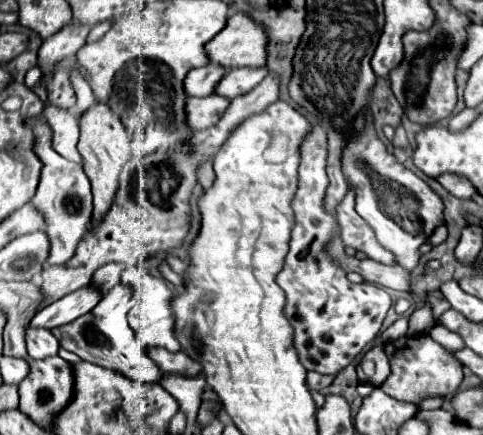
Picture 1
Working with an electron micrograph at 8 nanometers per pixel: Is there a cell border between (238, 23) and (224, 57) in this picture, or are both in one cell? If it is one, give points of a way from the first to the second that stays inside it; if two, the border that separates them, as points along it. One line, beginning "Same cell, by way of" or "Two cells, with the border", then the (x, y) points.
Same cell, by way of (246, 44)

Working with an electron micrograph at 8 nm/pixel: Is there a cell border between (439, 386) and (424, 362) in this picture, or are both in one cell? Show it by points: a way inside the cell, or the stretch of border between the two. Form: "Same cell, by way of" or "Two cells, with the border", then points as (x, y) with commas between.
Same cell, by way of (440, 379)

